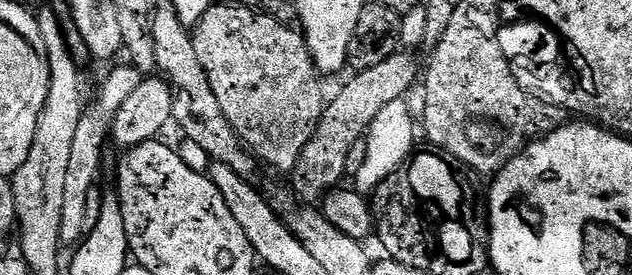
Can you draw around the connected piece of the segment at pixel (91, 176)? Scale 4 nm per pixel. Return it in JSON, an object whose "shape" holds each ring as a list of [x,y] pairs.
{"shape":[[[132,66],[115,68],[107,76],[103,89],[99,92],[99,101],[95,109],[84,111],[81,122],[77,126],[77,138],[73,138],[73,154],[69,158],[69,175],[65,177],[65,202],[61,209],[60,245],[64,249],[74,249],[84,239],[85,229],[89,221],[85,204],[89,202],[89,193],[96,187],[95,179],[99,176],[99,163],[103,160],[103,147],[113,132],[115,116],[121,110],[123,103],[133,94],[145,79],[144,73]]]}

